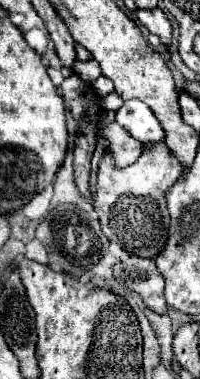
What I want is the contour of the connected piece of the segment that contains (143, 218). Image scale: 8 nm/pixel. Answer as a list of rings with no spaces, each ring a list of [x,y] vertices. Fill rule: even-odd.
[[[164,142],[146,144],[142,156],[125,168],[116,168],[112,156],[105,152],[97,173],[94,208],[98,210],[106,238],[118,242],[128,254],[154,258],[162,250],[162,244],[166,244],[170,224],[164,192],[182,176],[182,168],[184,164],[180,164]],[[130,244],[134,244],[134,248]]]

